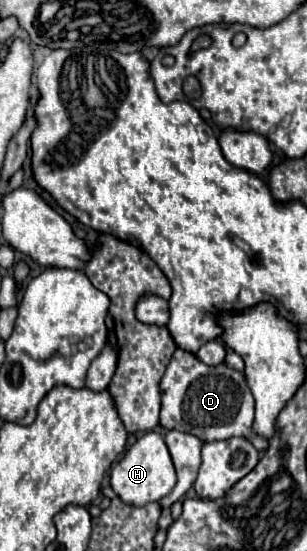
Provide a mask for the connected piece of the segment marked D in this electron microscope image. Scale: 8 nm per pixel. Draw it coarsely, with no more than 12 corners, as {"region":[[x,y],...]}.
{"region":[[177,349],[161,381],[161,427],[203,443],[253,435],[241,371]]}

